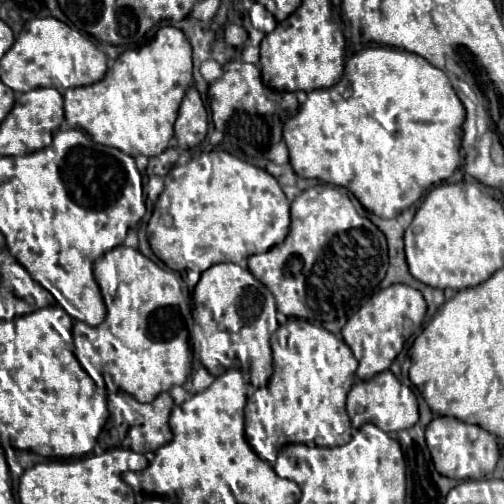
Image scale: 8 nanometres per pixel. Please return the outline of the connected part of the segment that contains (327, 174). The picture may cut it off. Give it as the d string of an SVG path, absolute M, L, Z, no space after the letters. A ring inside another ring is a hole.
M368 46L345 63L343 79L337 85L307 93L307 101L299 107L299 113L285 121L283 139L299 177L345 187L369 213L391 219L417 203L429 187L449 179L461 165L463 121L465 107L441 69L403 49Z

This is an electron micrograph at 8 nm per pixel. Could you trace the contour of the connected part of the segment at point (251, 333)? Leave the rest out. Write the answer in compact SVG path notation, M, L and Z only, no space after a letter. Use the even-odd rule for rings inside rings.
M217 263L201 273L192 296L193 322L188 323L190 345L205 369L215 377L227 369L239 369L247 383L256 389L265 387L273 373L269 337L279 327L271 291L247 268L235 263Z

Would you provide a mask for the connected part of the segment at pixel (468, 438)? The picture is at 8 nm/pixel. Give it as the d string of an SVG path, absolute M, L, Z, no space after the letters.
M435 417L425 429L425 437L435 469L449 479L483 479L491 475L497 465L497 439L477 425L463 423L455 417Z

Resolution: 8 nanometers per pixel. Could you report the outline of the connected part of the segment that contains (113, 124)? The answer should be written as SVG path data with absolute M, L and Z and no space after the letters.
M171 25L161 27L155 39L145 47L123 51L101 81L87 87L67 89L63 94L65 121L71 129L83 129L85 133L89 133L91 139L97 141L99 145L115 147L131 157L161 155L169 147L169 141L173 139L177 109L181 105L185 91L191 87L191 79L193 79L191 67L193 67L191 45L183 35L183 31Z

